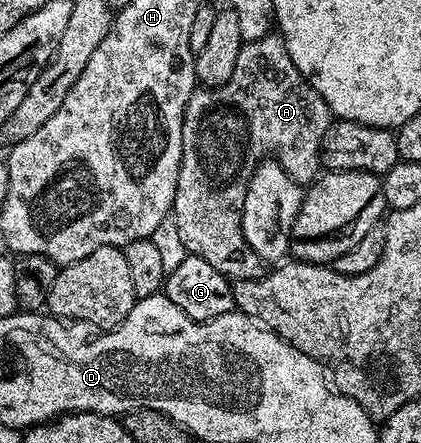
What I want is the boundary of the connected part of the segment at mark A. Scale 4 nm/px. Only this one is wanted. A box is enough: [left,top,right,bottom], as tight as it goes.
[170,32,333,280]

